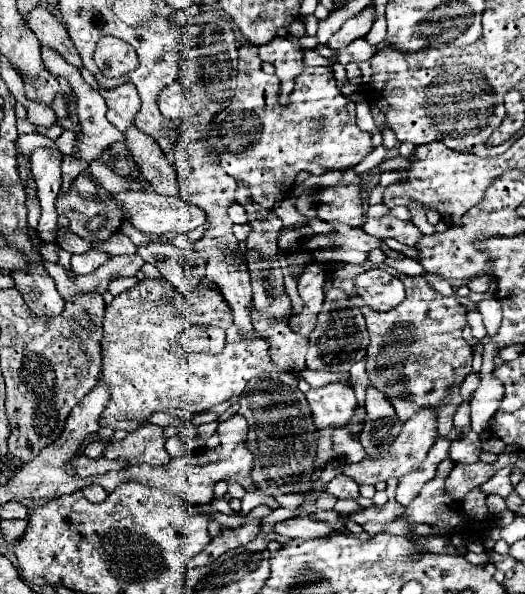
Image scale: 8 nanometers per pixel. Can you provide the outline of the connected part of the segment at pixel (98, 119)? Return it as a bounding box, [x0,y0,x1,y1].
[42,47,124,163]

